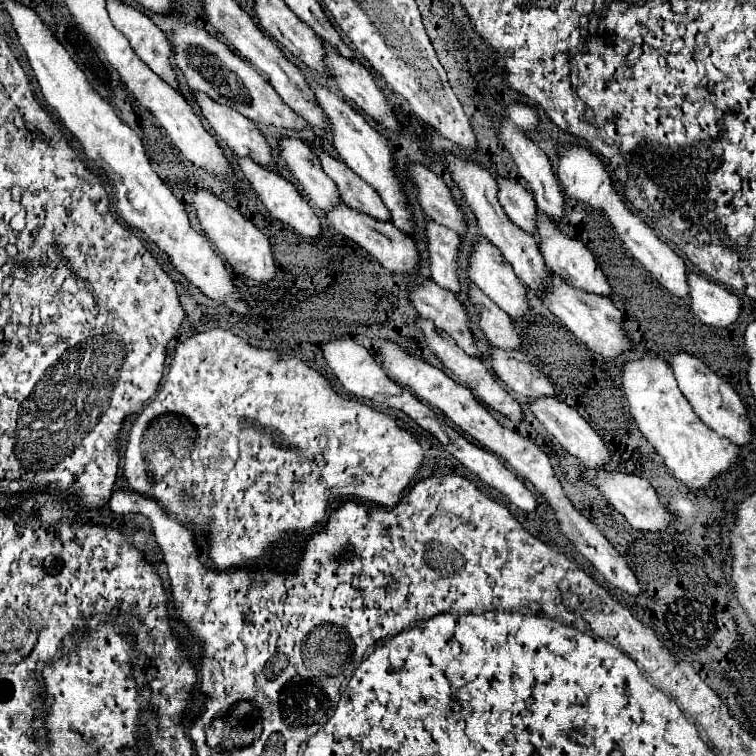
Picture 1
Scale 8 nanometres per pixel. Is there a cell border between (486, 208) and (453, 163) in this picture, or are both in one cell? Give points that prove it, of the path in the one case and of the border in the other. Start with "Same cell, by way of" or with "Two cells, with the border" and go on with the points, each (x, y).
Same cell, by way of (469, 184)

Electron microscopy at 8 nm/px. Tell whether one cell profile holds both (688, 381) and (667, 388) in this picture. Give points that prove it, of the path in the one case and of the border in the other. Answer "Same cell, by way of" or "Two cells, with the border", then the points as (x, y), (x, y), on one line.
Two cells, with the border (669, 363), (683, 396), (687, 398), (691, 408), (699, 416), (701, 422), (737, 445)

